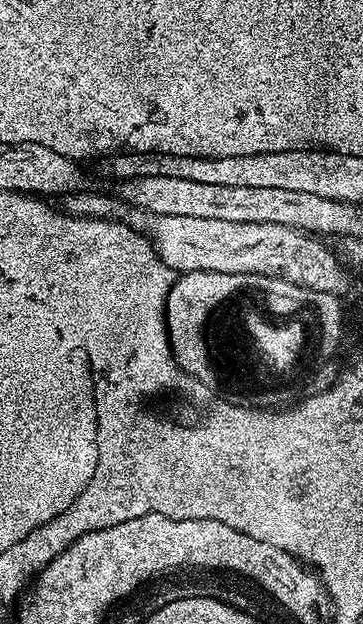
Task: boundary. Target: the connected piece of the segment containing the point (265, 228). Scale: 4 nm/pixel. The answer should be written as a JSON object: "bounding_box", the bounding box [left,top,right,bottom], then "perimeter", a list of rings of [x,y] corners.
{"bounding_box":[61,189,347,292],"perimeter":[[[98,189],[89,191],[75,191],[66,196],[61,203],[62,210],[69,215],[85,217],[86,219],[114,219],[123,223],[134,231],[142,232],[151,241],[151,246],[157,249],[157,258],[165,265],[169,265],[176,273],[189,271],[211,271],[216,275],[231,273],[236,277],[245,274],[273,275],[283,278],[286,283],[304,286],[307,290],[342,292],[343,282],[347,279],[347,271],[341,260],[335,256],[331,247],[326,247],[322,238],[309,235],[305,231],[298,231],[285,225],[237,225],[237,221],[209,221],[205,217],[165,217],[164,215],[150,215],[136,207],[124,203],[114,194],[102,195]]]}

